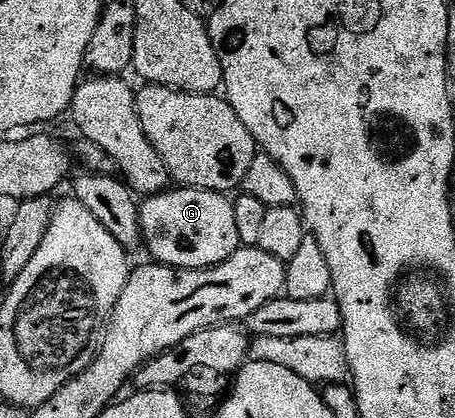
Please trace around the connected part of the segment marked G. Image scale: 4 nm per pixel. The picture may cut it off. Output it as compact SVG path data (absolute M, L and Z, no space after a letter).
M170 187L164 193L155 193L146 196L140 202L141 210L141 240L144 248L149 248L149 253L154 262L159 265L171 265L175 269L209 269L212 265L221 265L227 259L231 259L231 255L235 255L235 251L242 248L239 239L239 227L235 224L235 211L233 210L232 200L224 193L216 193L210 189L187 189L184 187Z

